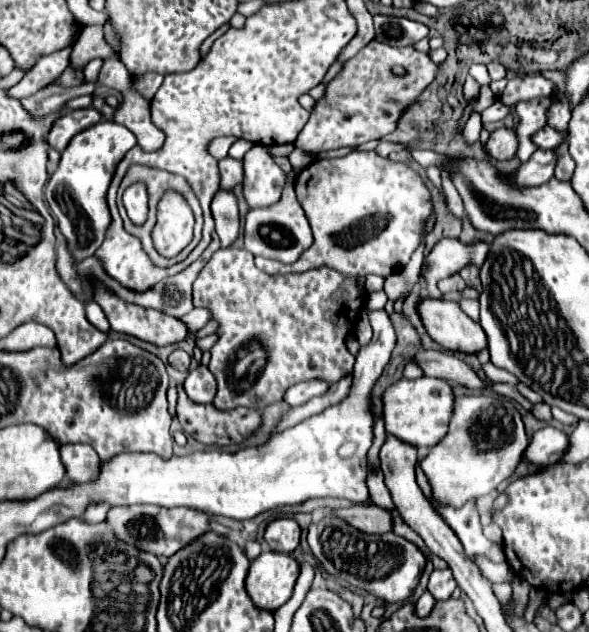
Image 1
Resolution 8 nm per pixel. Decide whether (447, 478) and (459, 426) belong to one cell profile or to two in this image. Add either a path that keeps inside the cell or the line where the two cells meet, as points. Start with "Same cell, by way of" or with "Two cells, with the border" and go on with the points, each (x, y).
Same cell, by way of (455, 452)

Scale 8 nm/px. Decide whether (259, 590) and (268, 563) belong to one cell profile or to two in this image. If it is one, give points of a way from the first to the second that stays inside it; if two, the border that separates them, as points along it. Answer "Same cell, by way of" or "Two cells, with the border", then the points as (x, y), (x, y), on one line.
Same cell, by way of (266, 577)

